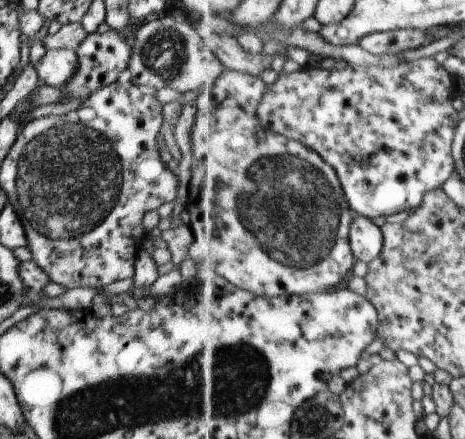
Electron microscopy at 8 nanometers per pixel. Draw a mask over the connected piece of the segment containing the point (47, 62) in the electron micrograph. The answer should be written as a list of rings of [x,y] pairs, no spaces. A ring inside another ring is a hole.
[[[48,50],[35,67],[40,85],[64,88],[78,68],[75,50]]]

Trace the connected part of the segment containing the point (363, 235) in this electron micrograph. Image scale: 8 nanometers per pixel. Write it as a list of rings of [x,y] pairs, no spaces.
[[[356,214],[351,228],[351,240],[357,260],[369,264],[383,254],[386,236],[383,227],[378,226],[371,217]]]

